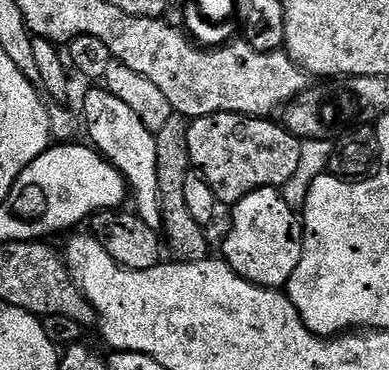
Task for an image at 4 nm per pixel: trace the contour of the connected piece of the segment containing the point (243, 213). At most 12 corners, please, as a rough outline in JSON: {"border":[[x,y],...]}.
{"border":[[278,189],[233,206],[227,265],[281,290],[302,258],[302,223]]}

